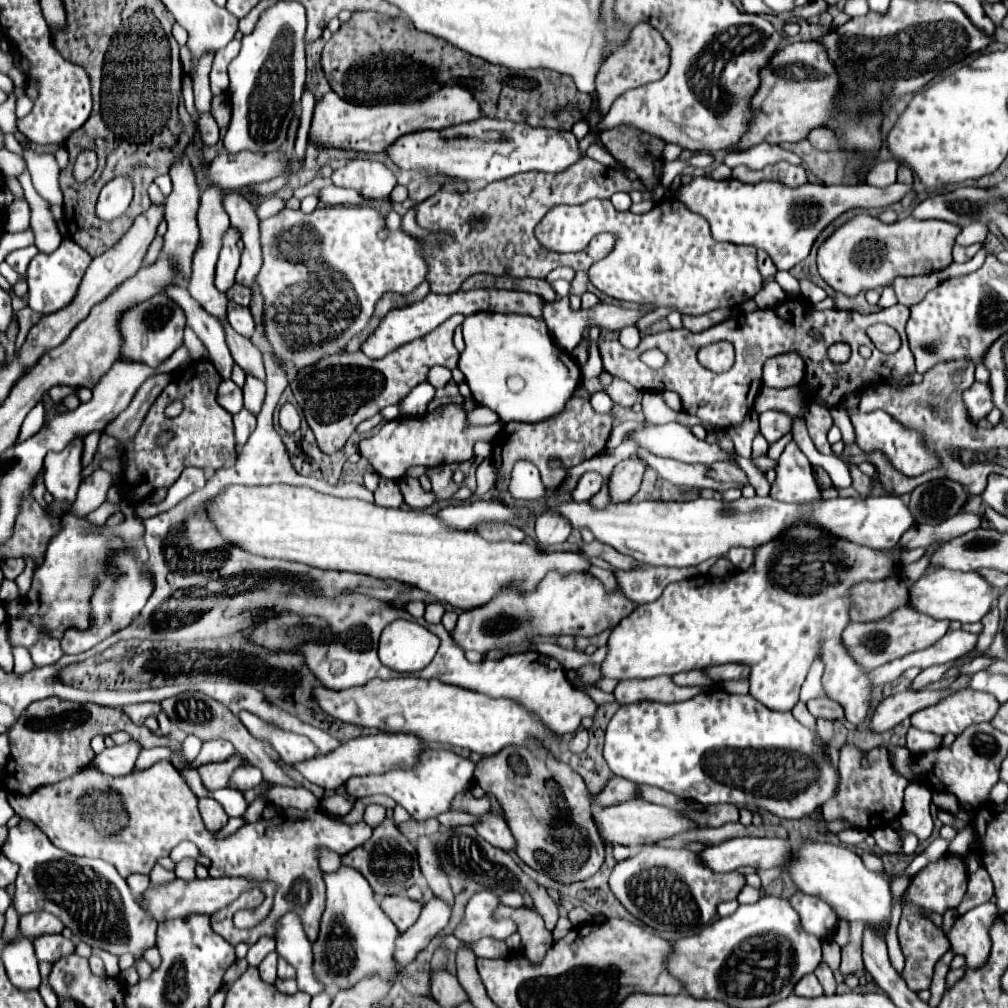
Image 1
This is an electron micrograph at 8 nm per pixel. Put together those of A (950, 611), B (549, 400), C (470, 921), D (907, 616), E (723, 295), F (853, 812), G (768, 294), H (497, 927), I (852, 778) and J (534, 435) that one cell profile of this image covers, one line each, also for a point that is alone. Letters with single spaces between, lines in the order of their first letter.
A
B
C H
D
E
F I
G
J

